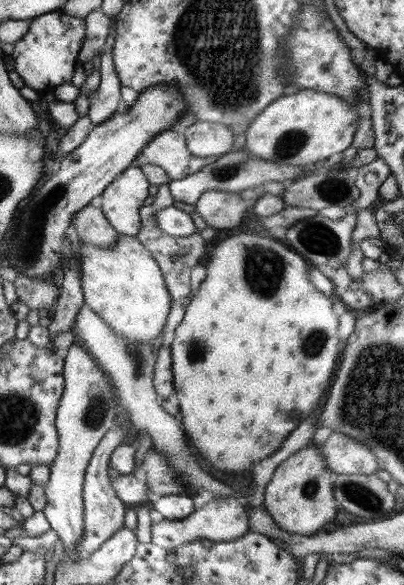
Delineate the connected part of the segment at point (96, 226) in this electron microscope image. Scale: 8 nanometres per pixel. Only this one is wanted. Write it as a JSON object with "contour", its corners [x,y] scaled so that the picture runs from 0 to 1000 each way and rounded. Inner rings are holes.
{"contour":[[[213,350],[178,371],[178,386],[191,405],[203,415],[267,427],[282,421],[295,405],[295,397],[272,383],[252,357]]]}

